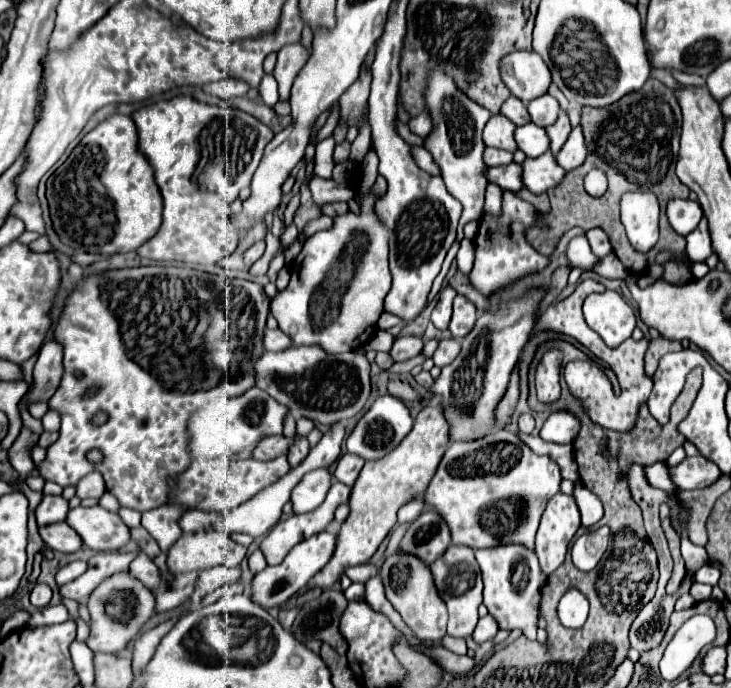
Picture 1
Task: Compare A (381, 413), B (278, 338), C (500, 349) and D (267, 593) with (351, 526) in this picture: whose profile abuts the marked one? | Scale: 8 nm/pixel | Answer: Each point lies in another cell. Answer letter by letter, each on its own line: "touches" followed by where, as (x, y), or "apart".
A: touches (394, 447)
B: apart
C: touches (444, 418)
D: touches (322, 567)

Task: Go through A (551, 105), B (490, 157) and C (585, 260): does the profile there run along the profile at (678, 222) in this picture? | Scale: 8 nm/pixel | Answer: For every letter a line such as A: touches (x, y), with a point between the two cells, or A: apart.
A: apart
B: apart
C: apart

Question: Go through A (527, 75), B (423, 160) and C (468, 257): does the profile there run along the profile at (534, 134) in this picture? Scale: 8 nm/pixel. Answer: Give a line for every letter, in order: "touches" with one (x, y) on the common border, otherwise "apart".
A: apart
B: apart
C: apart

